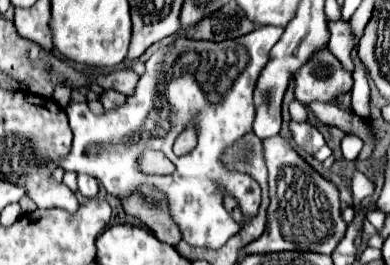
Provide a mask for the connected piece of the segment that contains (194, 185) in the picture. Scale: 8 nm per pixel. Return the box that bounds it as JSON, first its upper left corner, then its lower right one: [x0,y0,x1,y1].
[60,27,284,249]

